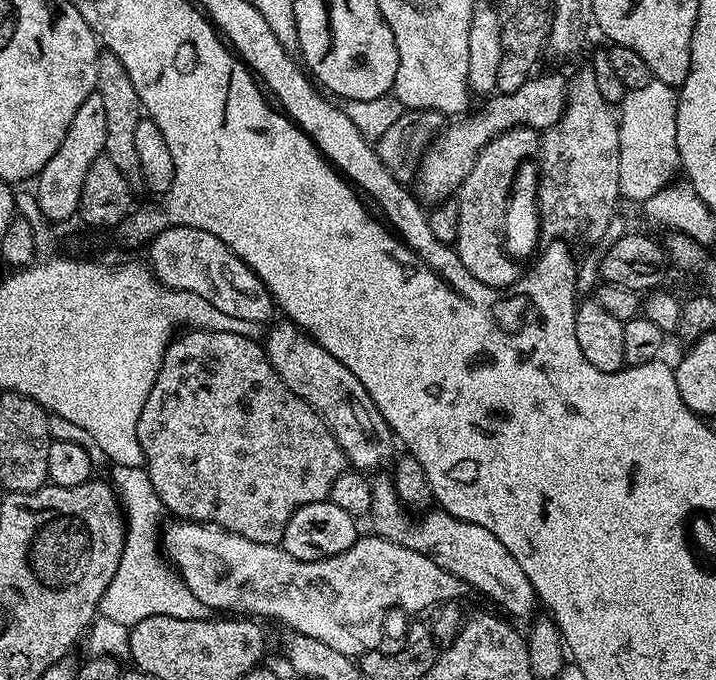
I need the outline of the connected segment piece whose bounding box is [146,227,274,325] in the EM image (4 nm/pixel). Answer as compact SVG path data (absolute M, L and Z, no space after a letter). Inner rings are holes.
M167 228L152 237L146 251L152 273L168 288L198 294L198 298L206 298L210 306L233 318L246 318L246 322L263 325L264 320L273 319L274 301L262 278L258 278L222 238L214 238L214 234L197 228Z

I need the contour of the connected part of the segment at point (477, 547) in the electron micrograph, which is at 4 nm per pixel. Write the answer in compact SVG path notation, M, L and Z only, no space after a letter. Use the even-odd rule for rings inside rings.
M391 479L376 480L372 485L372 511L370 521L374 527L375 535L386 538L398 546L406 546L410 550L418 550L418 554L426 554L426 558L433 560L442 570L457 576L469 589L477 588L484 596L489 596L497 609L503 610L513 621L527 621L537 615L538 601L536 591L522 574L522 566L514 562L514 554L490 534L483 526L474 526L472 522L462 522L443 510L425 511L415 520L409 511Z

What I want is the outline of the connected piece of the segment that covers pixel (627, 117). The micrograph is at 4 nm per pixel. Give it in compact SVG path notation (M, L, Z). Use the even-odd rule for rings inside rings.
M655 78L646 82L646 86L638 86L625 91L624 100L618 106L618 123L620 125L618 182L620 183L620 195L625 201L643 202L654 198L654 194L658 194L658 190L662 190L667 184L671 184L677 179L678 173L681 171L680 155L678 154L678 122L676 121L677 99L678 92L673 85Z

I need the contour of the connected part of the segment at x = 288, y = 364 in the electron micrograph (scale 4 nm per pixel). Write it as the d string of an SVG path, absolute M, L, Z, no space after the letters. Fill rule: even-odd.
M287 318L281 321L281 324L273 323L269 332L267 329L262 347L282 382L286 382L290 391L298 394L302 402L309 404L323 418L324 425L330 434L334 434L338 446L342 446L344 457L353 469L372 474L389 459L388 464L394 456L392 430L382 418L378 406L374 406L370 394L366 394L362 382L358 382L338 358L326 354L326 350L322 350L322 346L311 340L297 324Z

